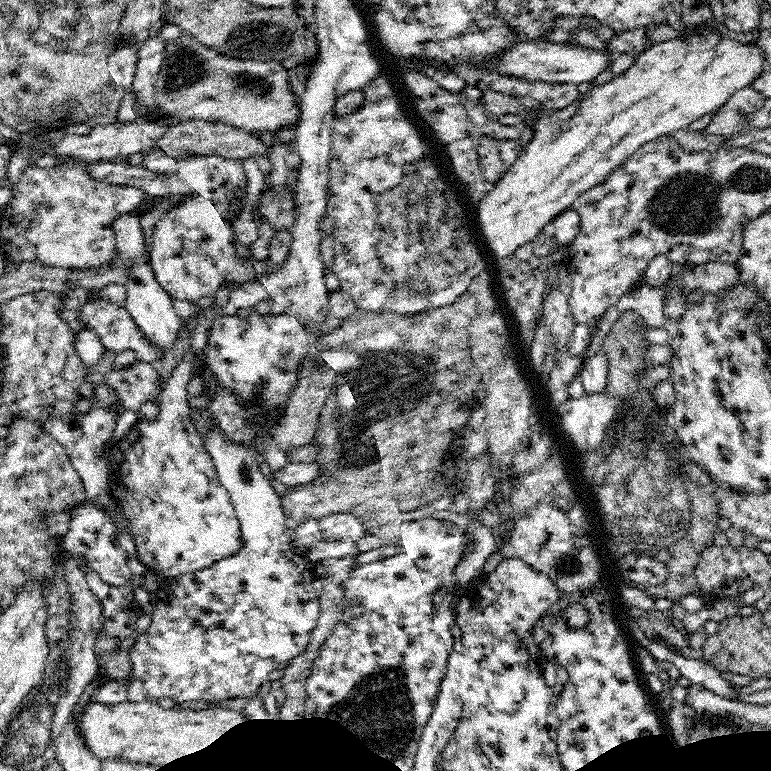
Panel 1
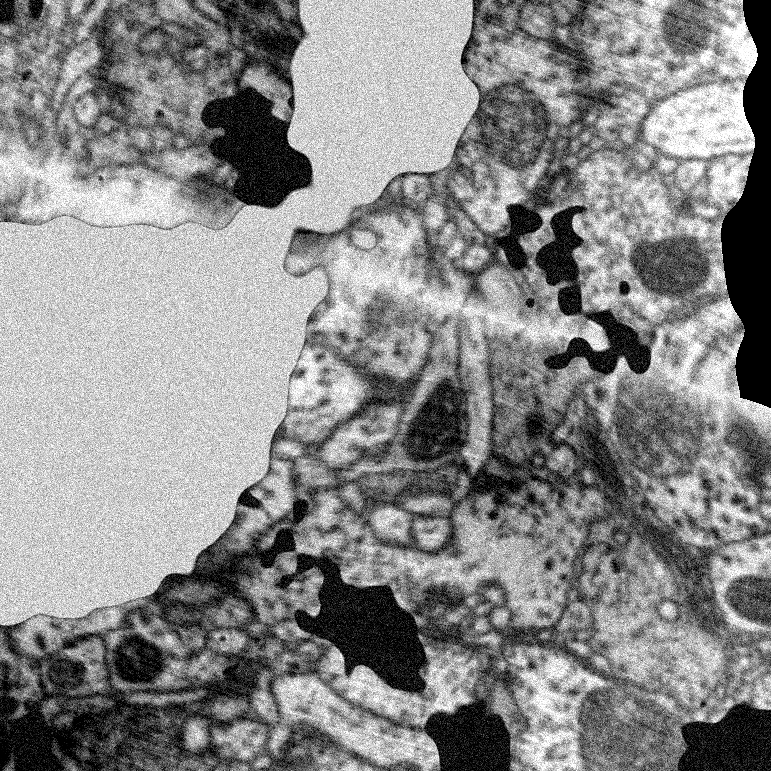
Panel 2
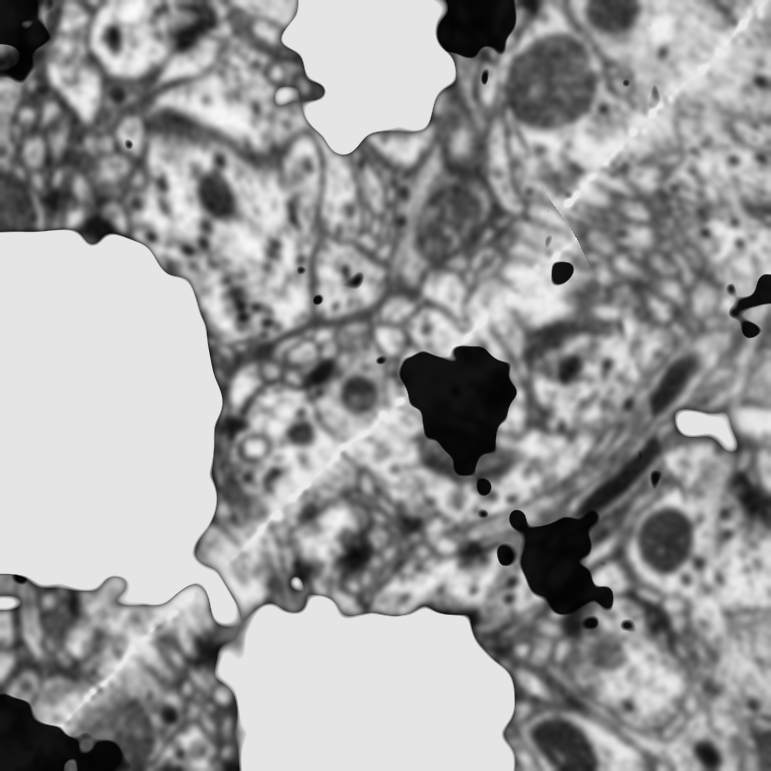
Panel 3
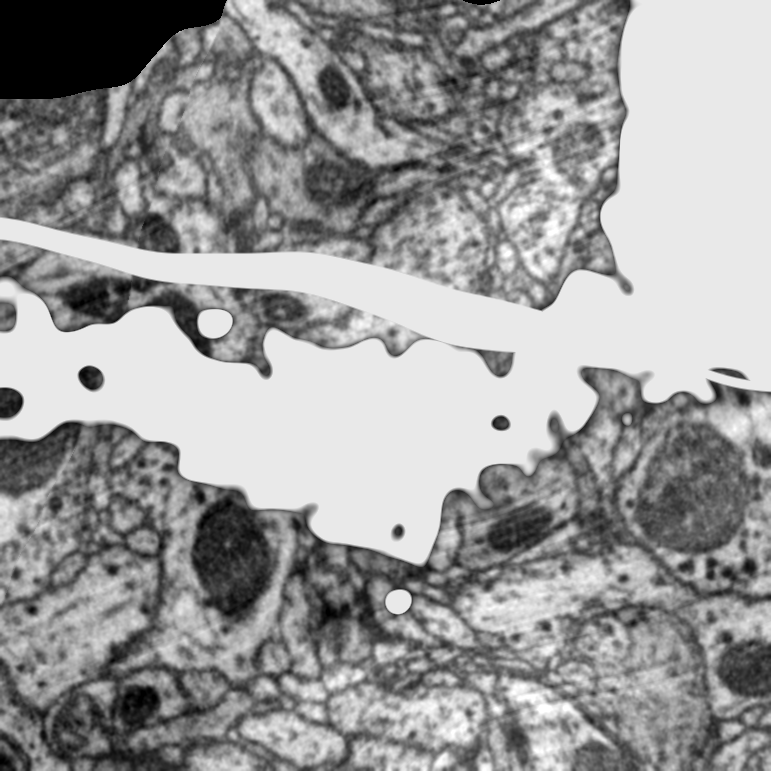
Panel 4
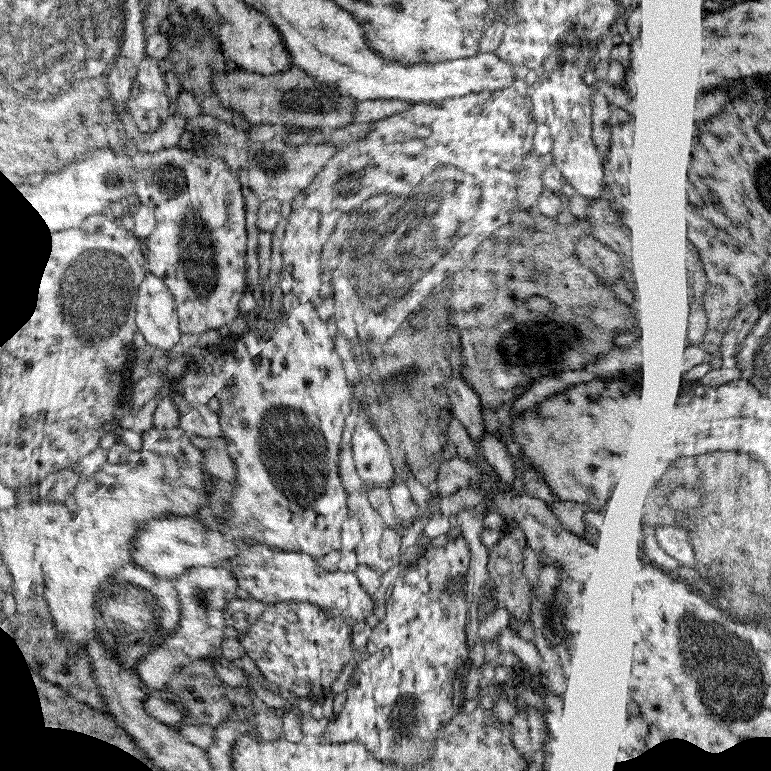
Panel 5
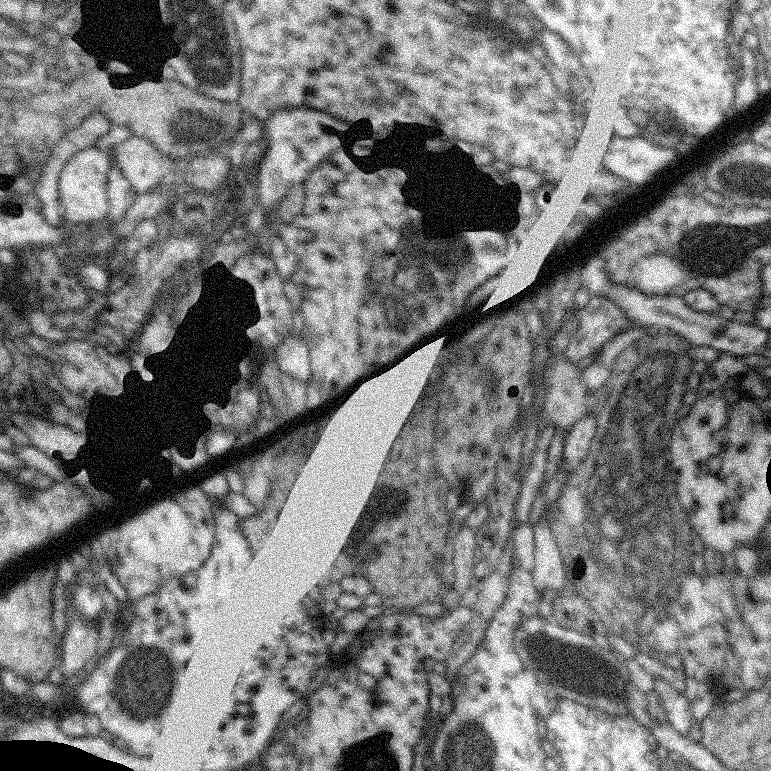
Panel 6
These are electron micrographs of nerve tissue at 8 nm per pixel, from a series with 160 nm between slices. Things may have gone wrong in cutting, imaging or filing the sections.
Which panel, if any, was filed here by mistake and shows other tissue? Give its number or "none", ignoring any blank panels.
3

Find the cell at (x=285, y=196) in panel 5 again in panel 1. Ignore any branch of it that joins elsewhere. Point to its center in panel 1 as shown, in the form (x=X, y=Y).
(x=195, y=83)

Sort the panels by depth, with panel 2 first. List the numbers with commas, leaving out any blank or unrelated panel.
2, 4, 5, 1, 6

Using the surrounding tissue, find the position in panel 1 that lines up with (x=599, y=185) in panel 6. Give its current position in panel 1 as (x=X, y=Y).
(x=535, y=89)

